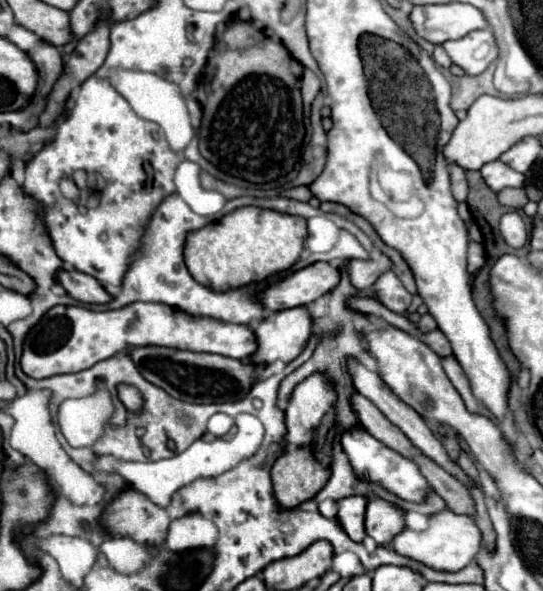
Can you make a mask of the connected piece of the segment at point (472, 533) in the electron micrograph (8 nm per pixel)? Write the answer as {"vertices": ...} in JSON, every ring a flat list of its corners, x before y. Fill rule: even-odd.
{"vertices":[[445,508,445,510,429,516,429,526,425,530,415,532,415,530,405,528,403,534,397,534,391,540,391,548,397,554,409,556,435,570,457,572,457,570,463,570,469,562,473,562,477,552,481,550,481,530,477,528,477,524,471,516,455,514,449,508]]}

